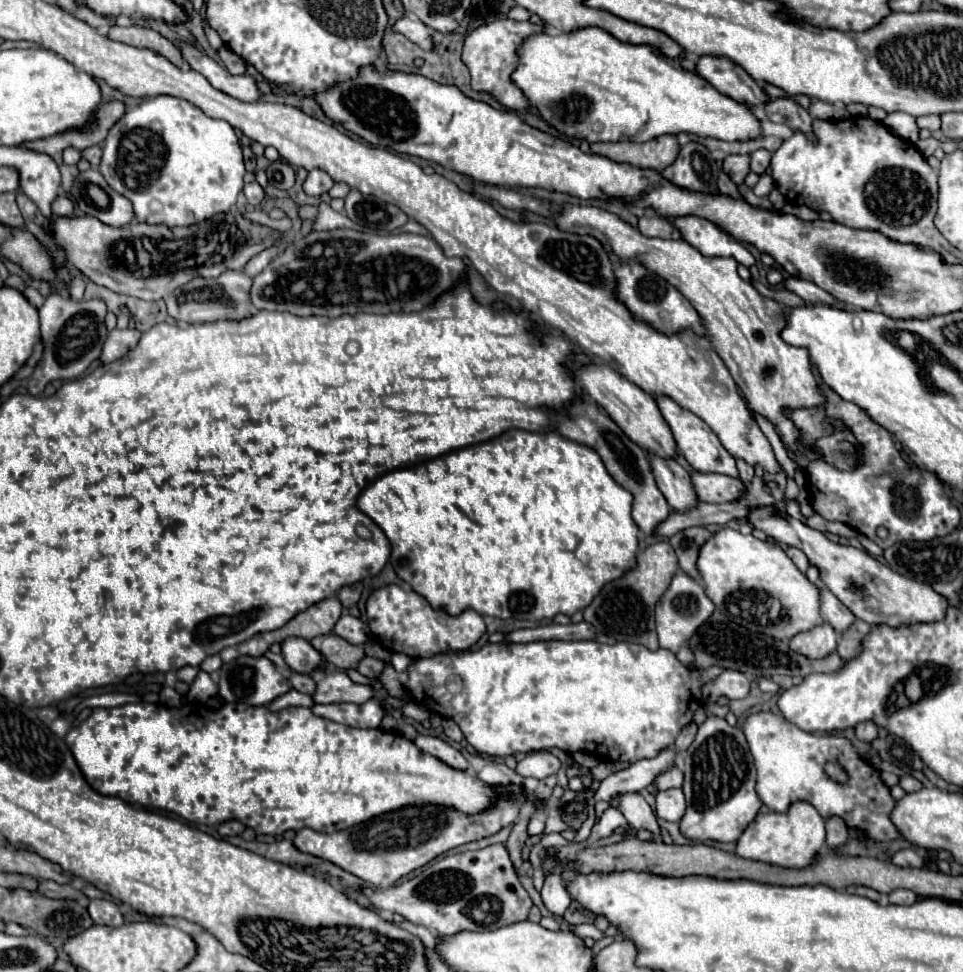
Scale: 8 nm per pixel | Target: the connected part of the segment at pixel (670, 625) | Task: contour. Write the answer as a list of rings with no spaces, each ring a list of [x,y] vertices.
[[[678,571],[670,587],[664,591],[664,595],[656,603],[656,633],[658,633],[660,647],[676,653],[696,633],[696,629],[708,619],[708,615],[712,615],[712,611],[714,611],[714,603],[706,597],[704,587],[690,575],[684,575],[684,571]]]

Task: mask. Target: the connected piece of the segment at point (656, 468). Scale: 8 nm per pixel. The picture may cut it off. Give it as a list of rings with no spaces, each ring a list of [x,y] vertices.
[[[650,455],[650,465],[658,489],[664,493],[668,505],[674,511],[688,511],[698,503],[698,497],[690,483],[690,475],[676,459]]]

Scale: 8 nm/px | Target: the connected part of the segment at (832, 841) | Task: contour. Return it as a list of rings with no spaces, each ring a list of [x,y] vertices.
[[[838,815],[826,819],[826,833],[828,833],[826,835],[826,845],[830,849],[836,849],[838,845],[842,845],[850,839],[848,833],[846,833],[846,823]]]

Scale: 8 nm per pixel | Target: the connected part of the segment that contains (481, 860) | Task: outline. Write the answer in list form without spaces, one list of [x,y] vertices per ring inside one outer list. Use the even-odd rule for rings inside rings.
[[[504,843],[488,845],[480,851],[446,855],[400,885],[388,889],[366,887],[364,895],[384,915],[400,913],[410,923],[424,925],[440,935],[500,929],[504,925],[526,921],[532,909],[532,899],[522,887]]]

